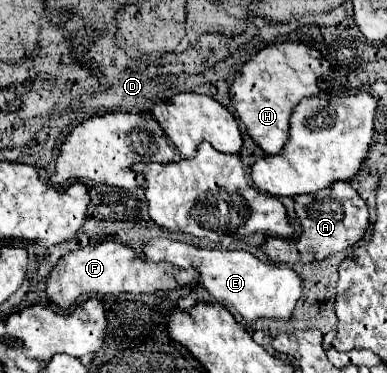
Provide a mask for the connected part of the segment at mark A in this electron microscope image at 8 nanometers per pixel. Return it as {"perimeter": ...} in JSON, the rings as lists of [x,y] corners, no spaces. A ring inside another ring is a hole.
{"perimeter":[[[335,181],[335,185],[323,189],[323,193],[311,193],[303,197],[293,197],[295,213],[301,225],[299,237],[267,237],[263,243],[263,251],[273,263],[311,263],[325,259],[337,251],[353,247],[369,225],[369,211],[365,201],[347,181]]]}

